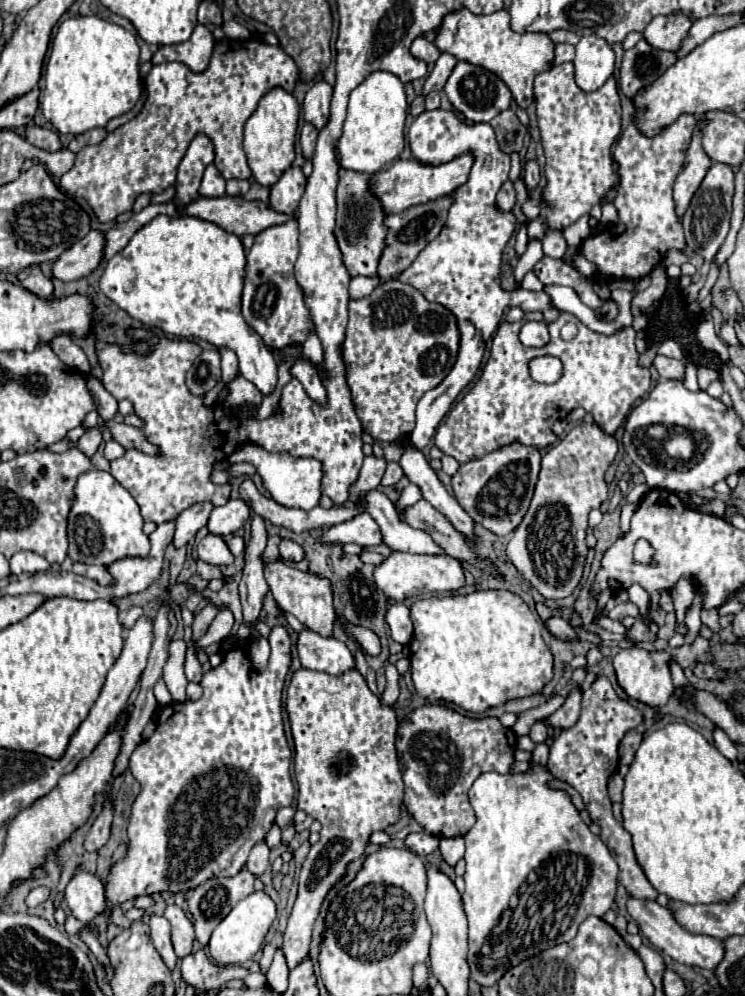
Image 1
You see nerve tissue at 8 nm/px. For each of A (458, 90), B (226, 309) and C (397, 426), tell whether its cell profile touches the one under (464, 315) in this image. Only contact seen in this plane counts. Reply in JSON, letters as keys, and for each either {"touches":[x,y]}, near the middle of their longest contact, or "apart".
{"A":{"touches":[459,114]},"B":"apart","C":{"touches":[458,349]}}

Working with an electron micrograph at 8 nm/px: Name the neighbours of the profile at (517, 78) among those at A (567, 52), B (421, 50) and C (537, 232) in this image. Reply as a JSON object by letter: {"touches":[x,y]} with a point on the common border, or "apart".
{"A":{"touches":[553,55]},"B":{"touches":[436,47]},"C":{"touches":[535,78]}}

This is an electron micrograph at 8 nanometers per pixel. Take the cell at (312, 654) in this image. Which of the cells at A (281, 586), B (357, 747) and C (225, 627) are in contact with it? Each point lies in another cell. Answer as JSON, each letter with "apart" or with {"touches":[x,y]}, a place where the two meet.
{"A":{"touches":[317,632]},"B":{"touches":[326,671]},"C":"apart"}

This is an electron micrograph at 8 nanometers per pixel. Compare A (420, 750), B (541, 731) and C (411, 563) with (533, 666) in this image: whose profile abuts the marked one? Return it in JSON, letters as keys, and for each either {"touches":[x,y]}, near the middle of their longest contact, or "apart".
{"A":{"touches":[441,703]},"B":"apart","C":{"touches":[439,593]}}

